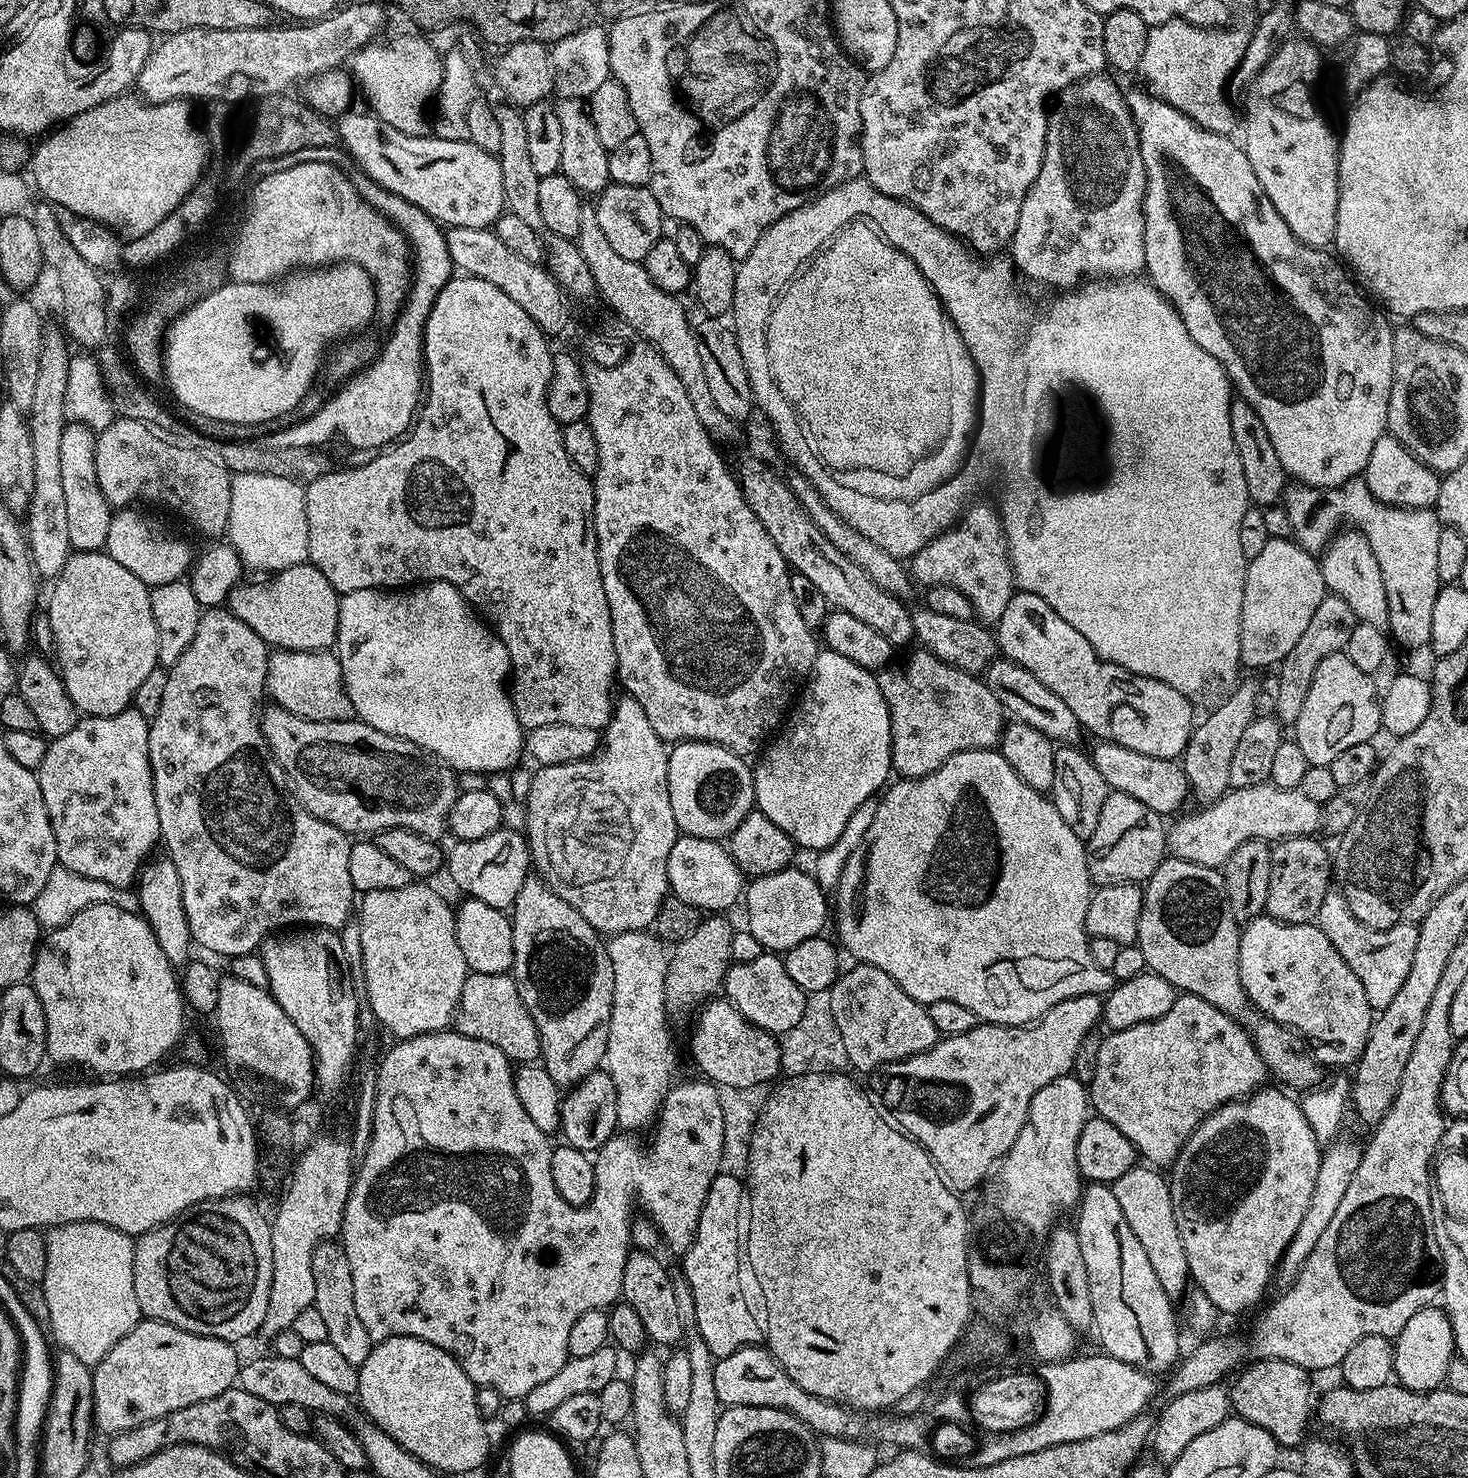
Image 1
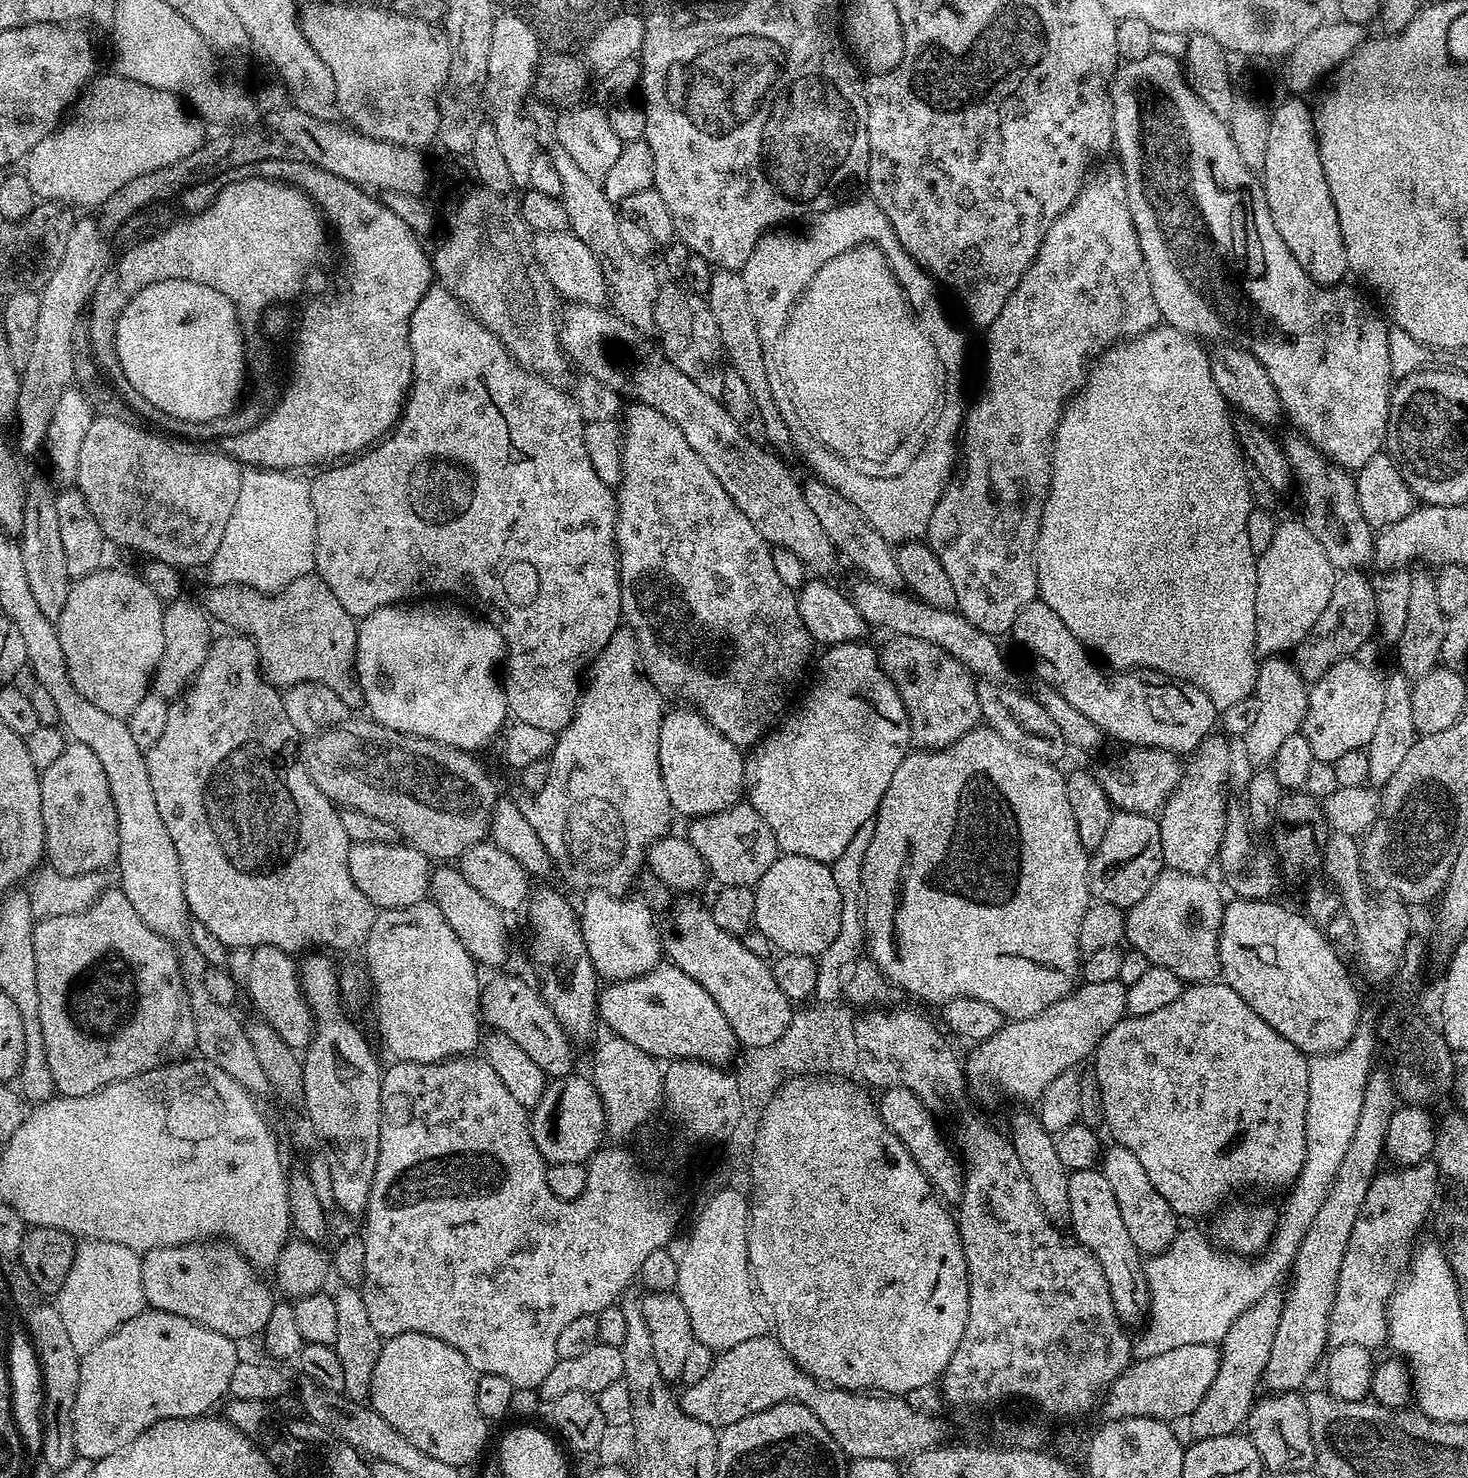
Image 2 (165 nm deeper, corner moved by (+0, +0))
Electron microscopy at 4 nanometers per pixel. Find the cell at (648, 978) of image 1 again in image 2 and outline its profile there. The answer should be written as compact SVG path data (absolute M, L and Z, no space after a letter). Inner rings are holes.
M597 888L585 891L584 904L579 911L580 928L583 940L587 946L587 952L593 962L598 976L606 982L617 982L620 980L632 980L634 977L648 973L650 969L656 968L662 960L662 936L659 927L656 928L656 914L648 909L638 898L614 896L608 891Z

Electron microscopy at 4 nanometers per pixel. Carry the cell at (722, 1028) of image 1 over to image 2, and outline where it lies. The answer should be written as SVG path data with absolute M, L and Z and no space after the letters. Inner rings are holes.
M671 962L661 963L632 980L609 983L599 993L598 1016L609 1033L634 1042L638 1050L657 1058L704 1060L707 1064L728 1066L738 1049L734 1030L726 1022L726 1014L718 1010L718 1002Z

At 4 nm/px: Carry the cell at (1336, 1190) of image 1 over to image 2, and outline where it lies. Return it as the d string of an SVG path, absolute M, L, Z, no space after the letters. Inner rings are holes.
M1279 1291L1267 1292L1262 1299L1254 1302L1254 1306L1247 1308L1224 1335L1218 1374L1210 1390L1206 1390L1206 1394L1190 1414L1193 1441L1231 1436L1241 1431L1257 1399L1256 1387L1261 1387L1266 1362L1270 1362L1270 1346L1274 1346L1274 1334L1278 1330L1283 1305L1284 1298Z

